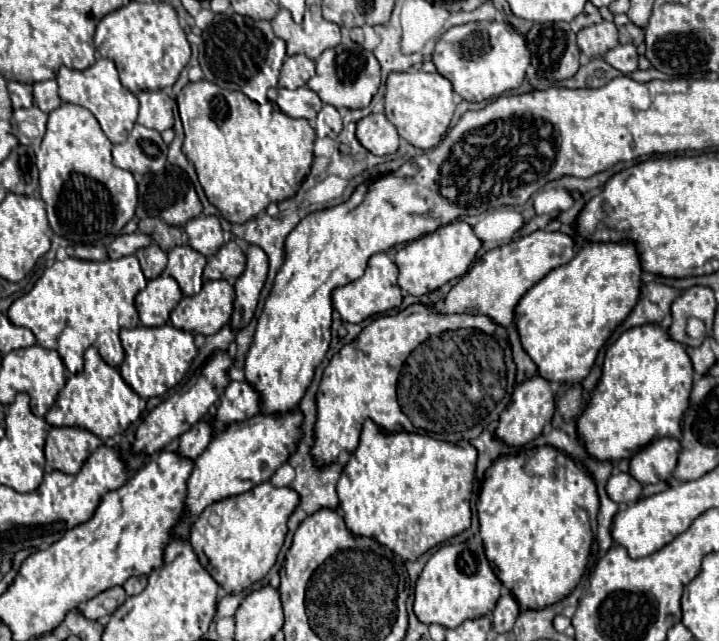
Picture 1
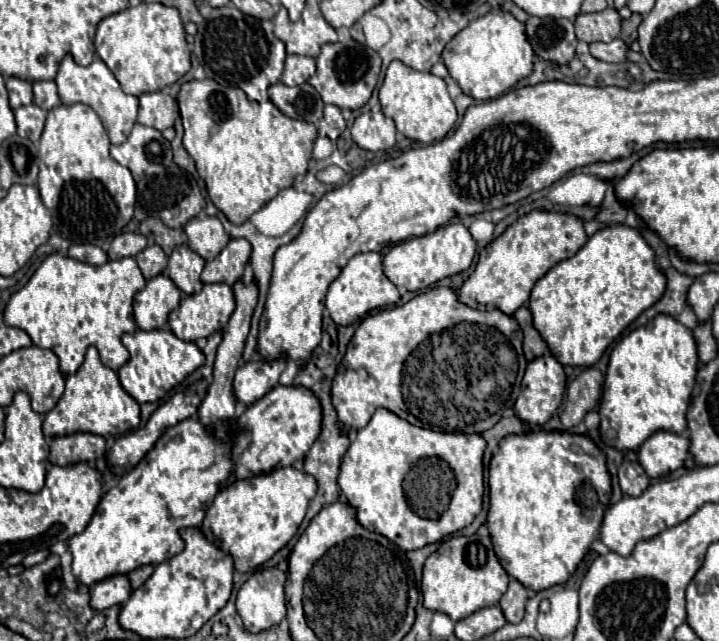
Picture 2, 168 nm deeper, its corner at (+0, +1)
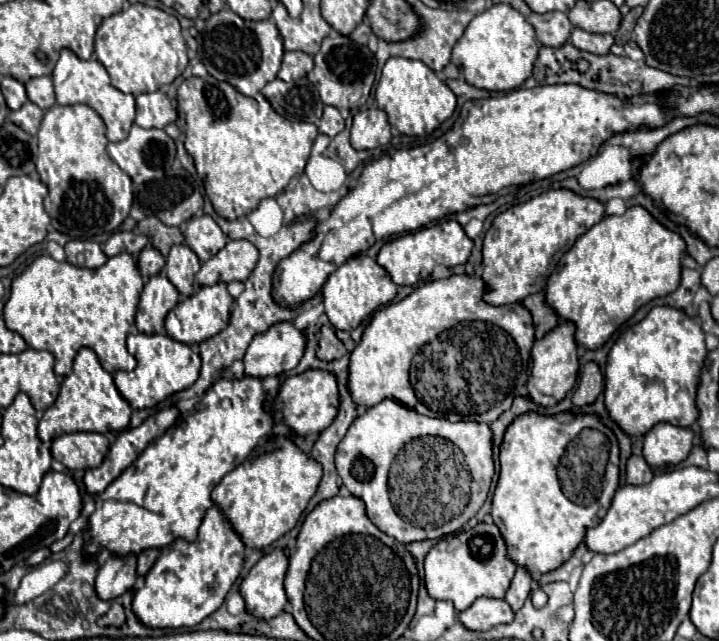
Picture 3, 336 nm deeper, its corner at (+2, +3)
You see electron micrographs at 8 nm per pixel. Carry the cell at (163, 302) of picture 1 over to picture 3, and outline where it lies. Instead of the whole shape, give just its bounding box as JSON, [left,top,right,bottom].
[136,275,180,333]

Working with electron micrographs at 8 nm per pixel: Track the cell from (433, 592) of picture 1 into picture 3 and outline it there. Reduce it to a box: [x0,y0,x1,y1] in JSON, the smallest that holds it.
[424,523,516,611]

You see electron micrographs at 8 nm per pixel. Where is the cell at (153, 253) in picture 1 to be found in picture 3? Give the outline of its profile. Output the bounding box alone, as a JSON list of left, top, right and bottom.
[138,245,166,279]

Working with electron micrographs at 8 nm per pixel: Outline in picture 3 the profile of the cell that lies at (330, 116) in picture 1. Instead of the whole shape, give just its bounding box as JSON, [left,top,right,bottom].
[318,107,344,137]

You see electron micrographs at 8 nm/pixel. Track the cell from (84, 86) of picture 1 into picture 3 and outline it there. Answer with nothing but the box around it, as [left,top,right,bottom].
[52,49,134,141]

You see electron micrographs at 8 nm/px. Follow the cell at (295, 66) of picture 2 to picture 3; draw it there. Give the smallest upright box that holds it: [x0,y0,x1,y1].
[278,51,312,81]

